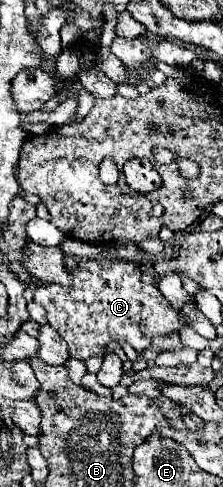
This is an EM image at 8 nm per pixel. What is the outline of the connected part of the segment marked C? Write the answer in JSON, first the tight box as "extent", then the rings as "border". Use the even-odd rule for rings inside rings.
{"extent":[34,257,180,359],"border":[[[108,257],[82,259],[72,273],[72,291],[64,291],[60,285],[40,285],[34,291],[34,301],[46,309],[48,323],[66,341],[68,353],[74,359],[104,357],[110,341],[126,341],[134,349],[144,351],[150,347],[152,337],[178,331],[180,319],[160,289],[142,281],[142,275],[144,271],[134,261]]]}

